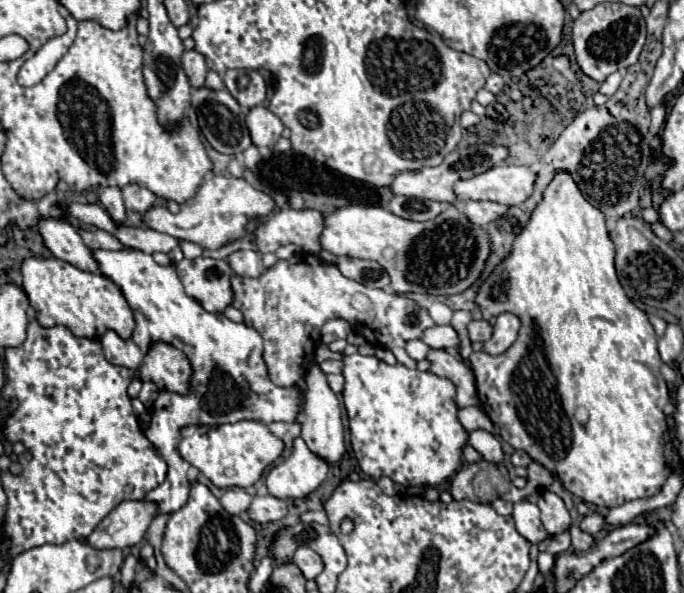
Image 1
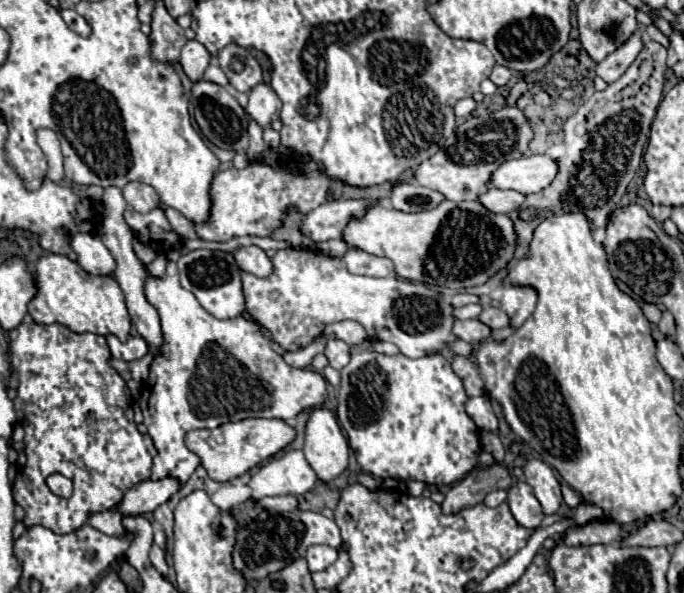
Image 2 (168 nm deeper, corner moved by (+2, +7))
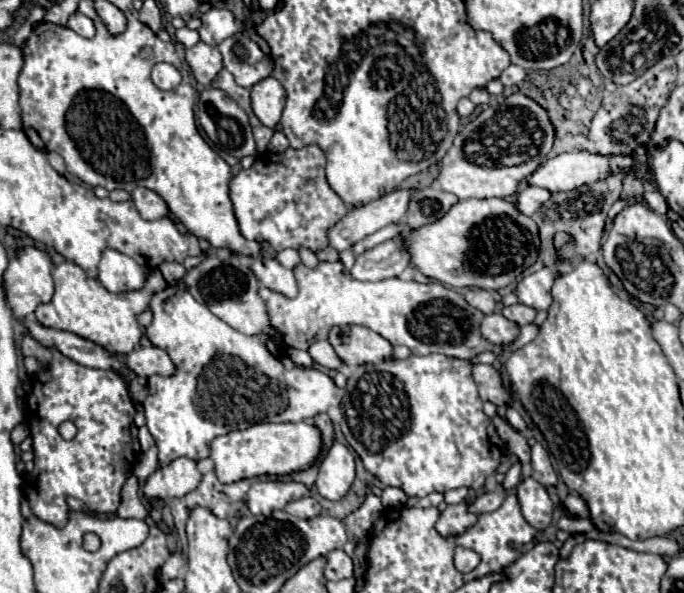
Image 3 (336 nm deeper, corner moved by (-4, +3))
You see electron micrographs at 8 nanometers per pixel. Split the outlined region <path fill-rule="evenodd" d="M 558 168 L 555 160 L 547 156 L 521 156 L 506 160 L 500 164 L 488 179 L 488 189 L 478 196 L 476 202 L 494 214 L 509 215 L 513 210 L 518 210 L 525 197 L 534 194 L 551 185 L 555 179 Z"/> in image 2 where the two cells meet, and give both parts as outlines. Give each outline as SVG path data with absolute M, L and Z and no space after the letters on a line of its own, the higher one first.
M521 156L500 164L488 179L488 189L514 190L524 196L551 185L558 168L547 156Z
M487 189L478 196L476 202L494 214L509 215L518 210L526 196L514 190Z

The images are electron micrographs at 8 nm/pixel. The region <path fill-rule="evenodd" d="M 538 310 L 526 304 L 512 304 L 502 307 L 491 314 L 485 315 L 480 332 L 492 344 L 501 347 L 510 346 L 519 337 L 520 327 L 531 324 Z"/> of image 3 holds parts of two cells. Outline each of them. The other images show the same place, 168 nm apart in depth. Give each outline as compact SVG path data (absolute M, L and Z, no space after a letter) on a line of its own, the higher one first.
M512 304L512 306L502 307L499 310L512 320L512 322L517 322L519 327L523 327L523 325L531 324L535 320L535 315L537 314L538 310L536 308L532 308L531 306L526 306L526 304Z
M497 309L497 311L485 315L480 324L480 332L481 336L492 344L503 347L510 346L519 337L520 327L517 322L512 322Z

